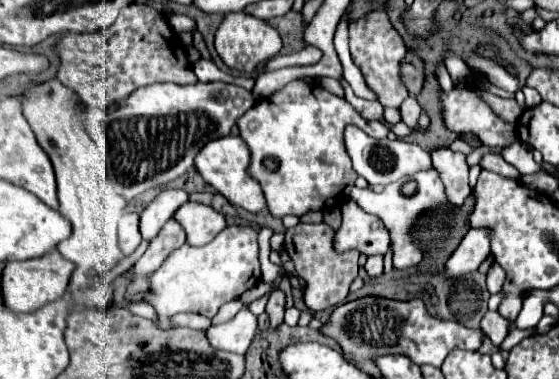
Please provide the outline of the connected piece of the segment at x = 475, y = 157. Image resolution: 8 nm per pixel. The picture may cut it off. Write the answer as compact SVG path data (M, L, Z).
M480 145L467 156L466 161L468 166L472 167L481 161L483 155L487 153L501 153L501 151L503 151L503 149L491 149L489 146Z

